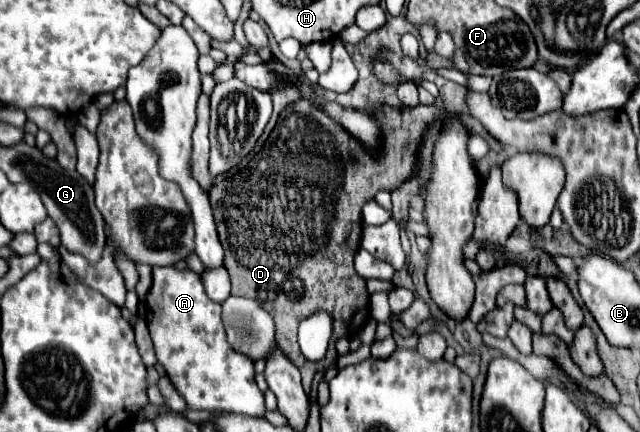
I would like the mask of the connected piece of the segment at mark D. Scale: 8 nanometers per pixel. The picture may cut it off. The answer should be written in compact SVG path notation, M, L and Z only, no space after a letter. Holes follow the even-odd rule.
M298 101L286 107L278 123L264 143L264 147L252 157L248 165L234 167L232 171L218 175L214 187L210 189L210 203L214 211L214 223L226 251L226 271L232 279L232 295L256 299L262 309L266 309L276 323L278 347L280 351L300 369L304 391L310 395L312 377L320 369L328 369L336 363L334 343L340 337L354 337L368 319L368 293L366 281L354 269L354 255L360 249L362 237L362 205L378 191L394 191L404 181L410 181L418 163L418 151L428 125L438 117L438 107L418 105L410 111L406 109L384 109L376 119L384 129L384 147L380 159L374 161L358 141L350 139L348 133L322 111L314 109L308 101ZM324 309L332 315L332 337L328 353L322 361L306 361L298 347L298 323Z

